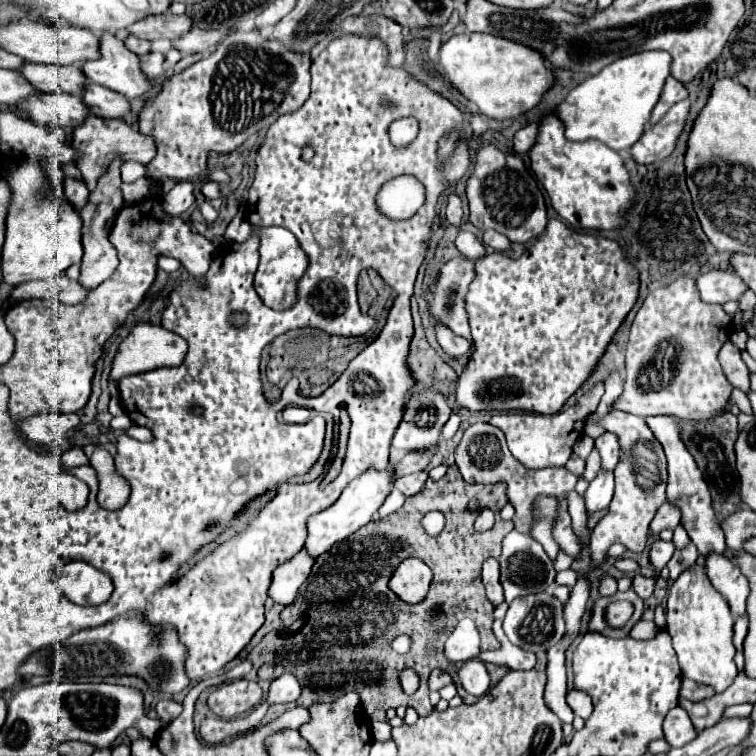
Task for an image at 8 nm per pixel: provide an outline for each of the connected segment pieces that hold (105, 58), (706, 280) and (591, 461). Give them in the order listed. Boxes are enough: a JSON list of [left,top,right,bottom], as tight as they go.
[[81,31,151,99],[697,269,747,303],[582,448,600,482]]

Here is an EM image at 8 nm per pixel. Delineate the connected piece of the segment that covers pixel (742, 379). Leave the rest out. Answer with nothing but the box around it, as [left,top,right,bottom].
[719,341,749,393]

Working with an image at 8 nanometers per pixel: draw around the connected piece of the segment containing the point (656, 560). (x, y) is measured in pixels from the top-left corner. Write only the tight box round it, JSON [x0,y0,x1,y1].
[649,541,673,573]

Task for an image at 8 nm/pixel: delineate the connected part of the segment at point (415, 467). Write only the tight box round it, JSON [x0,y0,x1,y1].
[393,453,433,479]

